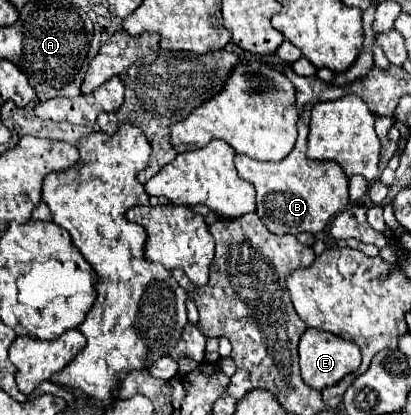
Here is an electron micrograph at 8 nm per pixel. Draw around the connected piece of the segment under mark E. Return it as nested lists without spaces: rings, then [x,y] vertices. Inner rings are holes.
[[[313,328],[305,330],[305,334],[301,336],[301,342],[299,342],[301,376],[315,390],[323,390],[327,386],[337,384],[341,378],[355,372],[359,368],[359,364],[361,364],[361,350],[355,342],[349,342],[349,340],[343,340],[335,334],[331,334],[331,332],[313,330]]]

